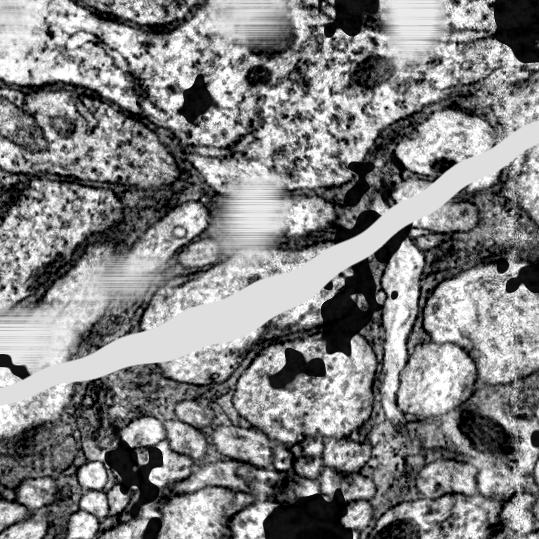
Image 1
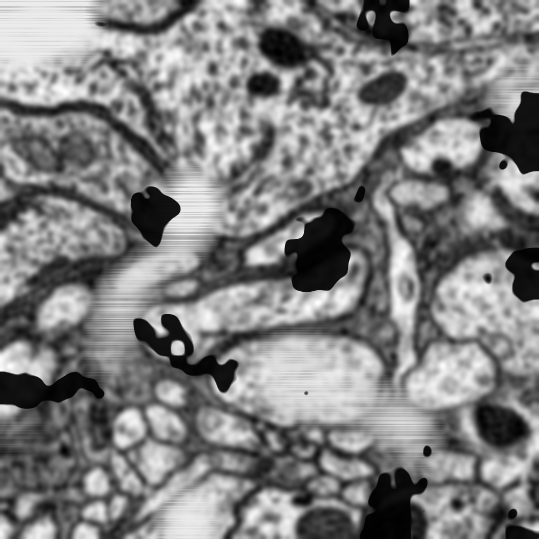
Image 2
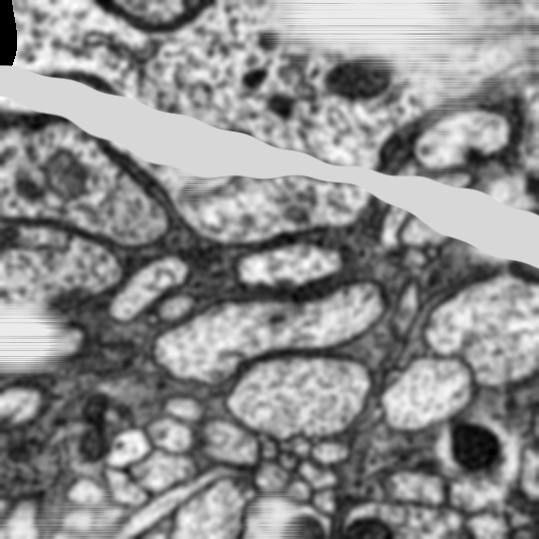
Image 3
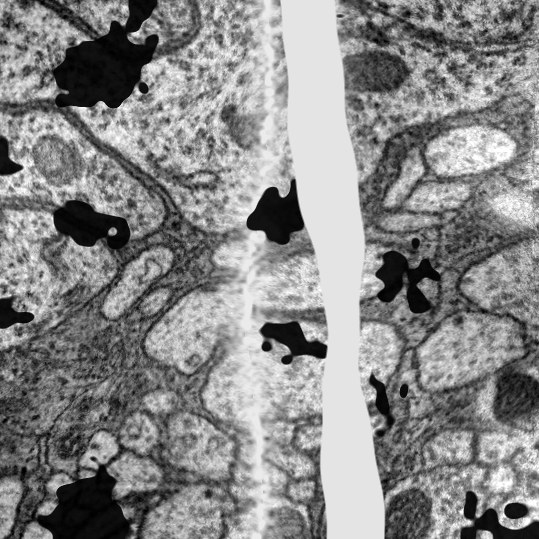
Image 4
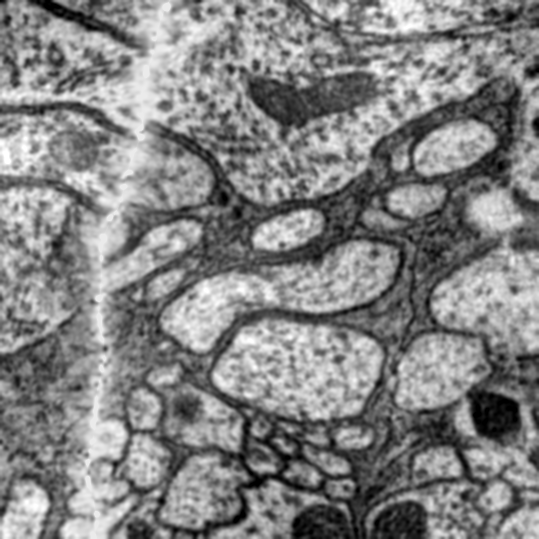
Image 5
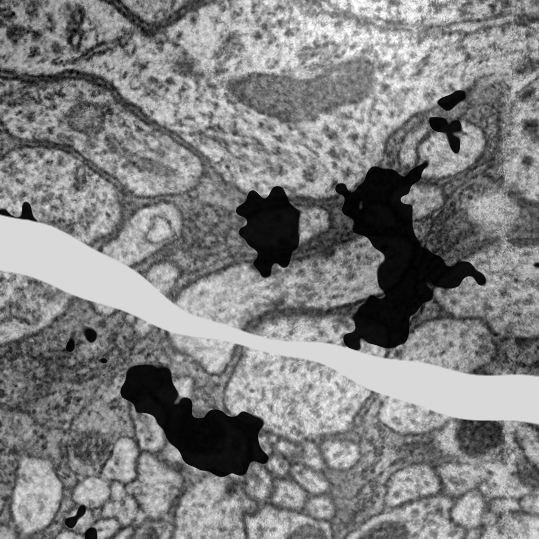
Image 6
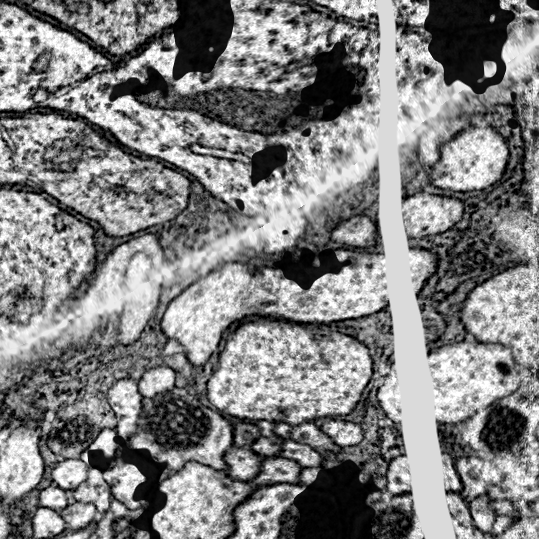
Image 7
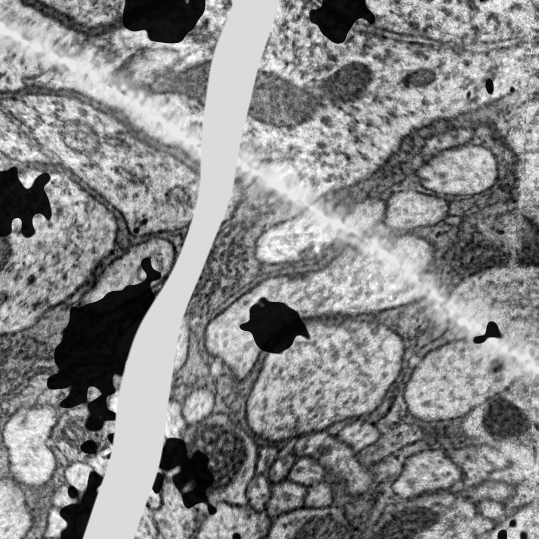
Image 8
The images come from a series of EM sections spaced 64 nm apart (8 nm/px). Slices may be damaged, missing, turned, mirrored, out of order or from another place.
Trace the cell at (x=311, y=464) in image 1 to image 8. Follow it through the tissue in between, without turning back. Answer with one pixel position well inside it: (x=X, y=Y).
(x=280, y=470)

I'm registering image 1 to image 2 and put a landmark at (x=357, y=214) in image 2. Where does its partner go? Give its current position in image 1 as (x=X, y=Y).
(x=351, y=213)

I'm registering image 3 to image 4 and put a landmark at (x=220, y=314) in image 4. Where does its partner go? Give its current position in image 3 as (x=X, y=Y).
(x=243, y=336)

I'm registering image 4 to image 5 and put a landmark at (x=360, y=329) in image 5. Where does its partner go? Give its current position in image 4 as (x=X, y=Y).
(x=377, y=318)

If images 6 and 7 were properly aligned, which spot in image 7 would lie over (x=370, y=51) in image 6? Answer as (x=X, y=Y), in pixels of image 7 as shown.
(x=367, y=58)

